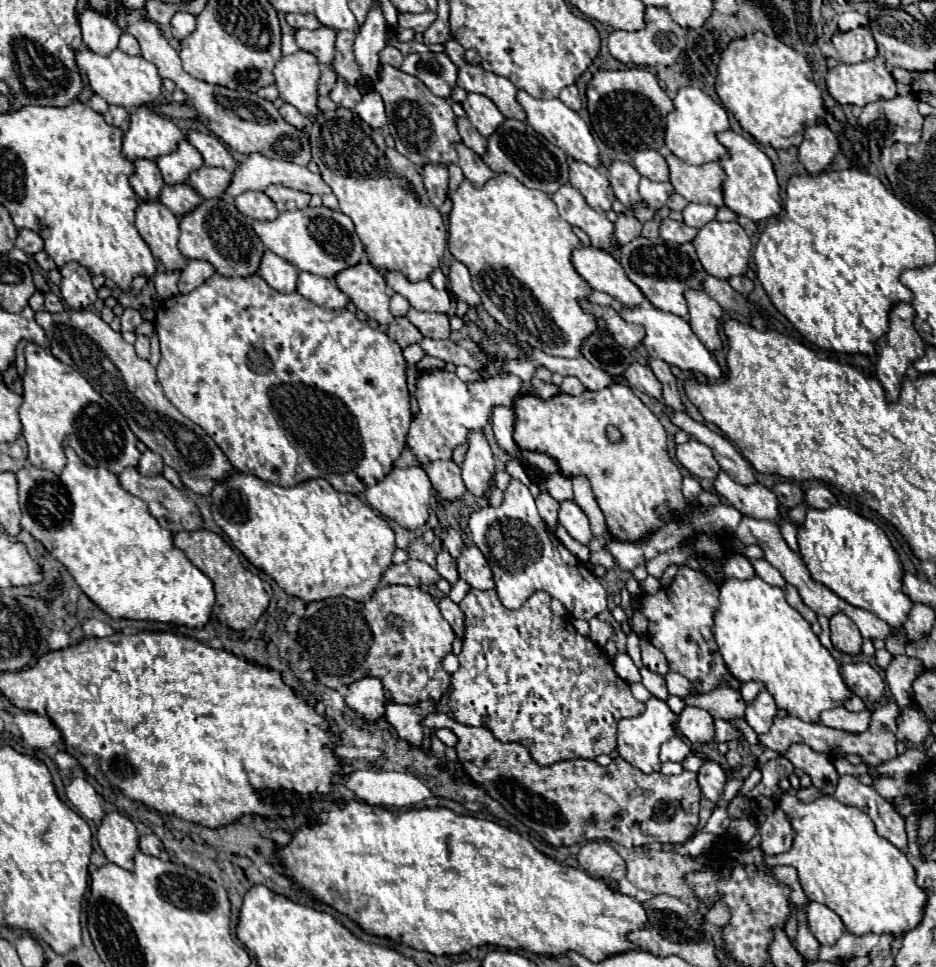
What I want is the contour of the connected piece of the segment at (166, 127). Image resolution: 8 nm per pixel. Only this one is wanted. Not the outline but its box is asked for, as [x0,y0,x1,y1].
[122,106,184,162]

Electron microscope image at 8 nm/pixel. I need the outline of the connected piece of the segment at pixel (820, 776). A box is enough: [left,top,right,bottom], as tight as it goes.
[784,744,838,796]

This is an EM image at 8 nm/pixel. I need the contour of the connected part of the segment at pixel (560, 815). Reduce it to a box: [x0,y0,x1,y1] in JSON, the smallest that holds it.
[422,714,700,848]

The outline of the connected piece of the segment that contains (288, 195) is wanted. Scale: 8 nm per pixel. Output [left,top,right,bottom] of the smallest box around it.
[264,186,310,212]

